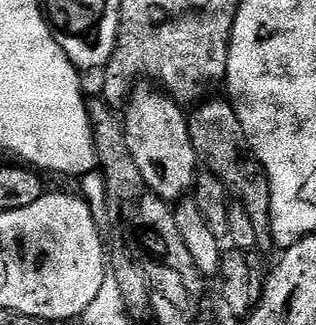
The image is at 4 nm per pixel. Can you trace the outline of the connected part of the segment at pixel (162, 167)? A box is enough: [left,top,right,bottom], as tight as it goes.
[123,84,201,202]

